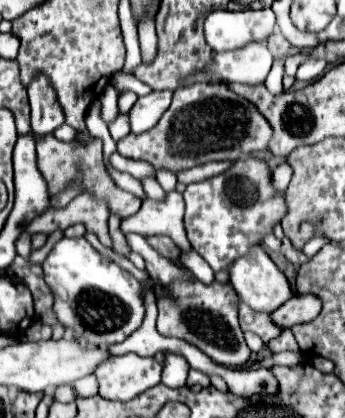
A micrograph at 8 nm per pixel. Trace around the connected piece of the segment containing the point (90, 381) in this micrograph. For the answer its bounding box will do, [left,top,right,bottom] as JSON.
[72,374,96,398]

